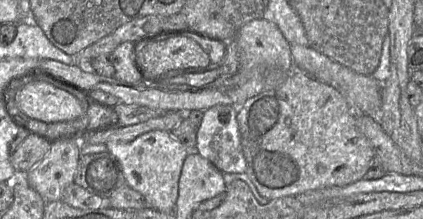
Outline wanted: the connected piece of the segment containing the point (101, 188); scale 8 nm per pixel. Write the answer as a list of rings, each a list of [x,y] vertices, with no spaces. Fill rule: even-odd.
[[[106,151],[79,158],[74,184],[91,194],[109,198],[126,181],[119,161]]]

